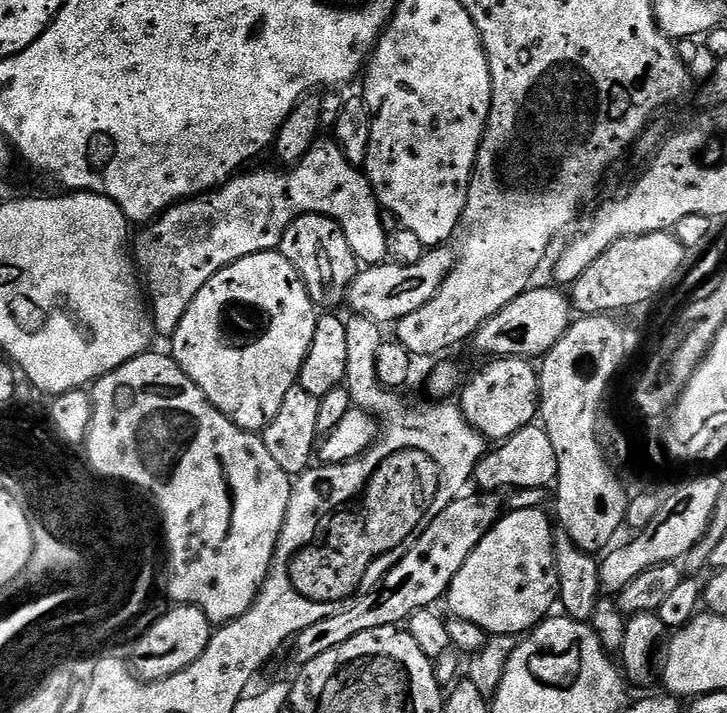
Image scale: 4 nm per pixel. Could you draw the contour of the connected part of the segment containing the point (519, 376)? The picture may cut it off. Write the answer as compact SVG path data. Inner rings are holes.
M502 356L489 359L487 363L469 384L467 381L463 385L458 403L466 422L481 432L485 441L503 442L537 419L540 373L531 359L522 356Z

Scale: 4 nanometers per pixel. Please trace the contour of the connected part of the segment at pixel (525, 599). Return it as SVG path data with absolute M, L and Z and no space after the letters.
M540 508L510 512L501 515L486 538L474 545L469 556L467 553L463 557L458 574L454 574L454 582L448 588L446 605L453 617L473 623L487 634L520 638L557 607L560 587L550 516L548 521Z

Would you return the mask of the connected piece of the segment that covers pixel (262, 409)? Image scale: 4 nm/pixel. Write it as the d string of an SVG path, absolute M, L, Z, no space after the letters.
M279 250L250 254L214 274L198 290L194 302L182 314L178 330L170 337L170 355L222 415L242 430L260 434L274 422L274 414L278 414L288 391L297 387L310 342L314 342L317 319L318 309L298 270Z

